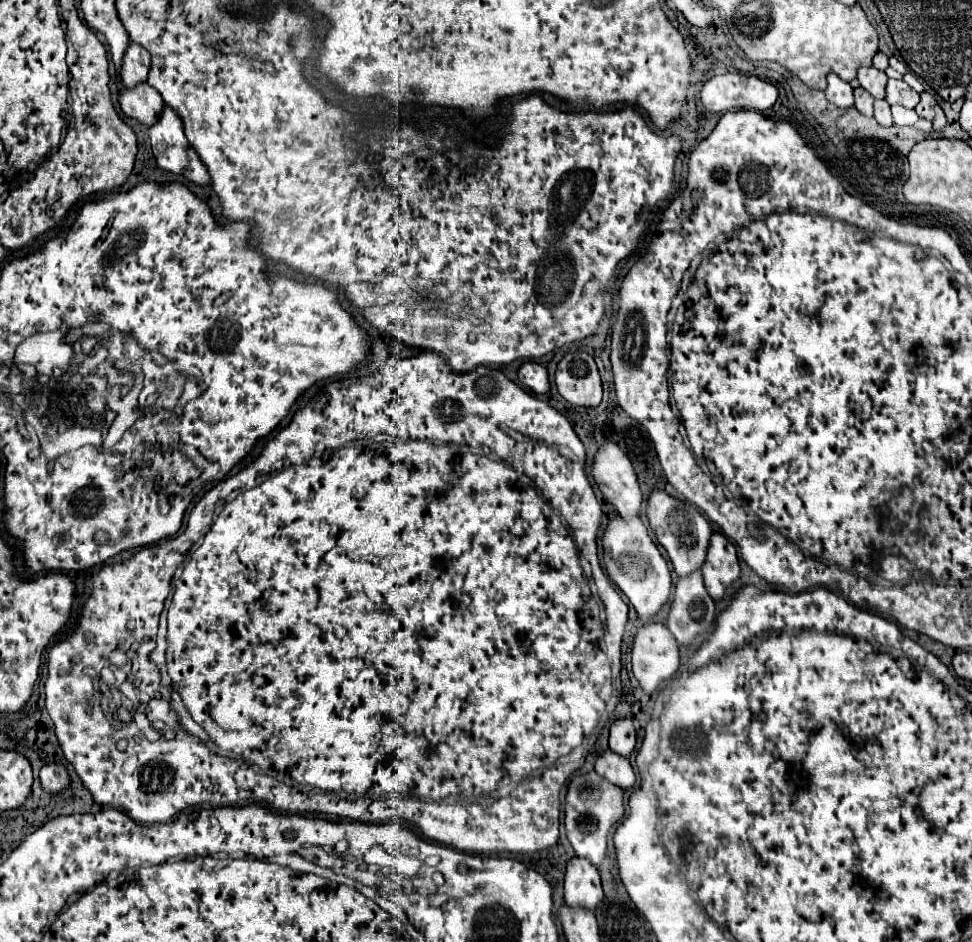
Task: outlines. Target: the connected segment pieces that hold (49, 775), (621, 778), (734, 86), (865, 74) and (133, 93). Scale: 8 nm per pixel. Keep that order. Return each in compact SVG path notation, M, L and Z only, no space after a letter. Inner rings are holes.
M46 764L40 770L40 782L42 782L42 788L46 792L56 794L56 792L60 792L68 786L70 776L68 776L68 770L62 764Z
M606 750L604 754L598 756L598 760L596 760L596 772L602 778L610 780L612 784L620 786L622 790L632 788L634 780L636 780L634 770L632 770L628 758L616 756L616 752L612 752L612 750Z
M728 72L724 76L714 76L702 88L700 100L710 112L728 110L766 110L776 102L776 86L760 80L758 76L748 76L740 72Z
M874 66L872 68L860 68L858 70L858 80L860 80L860 86L864 90L868 90L874 98L884 98L886 96L886 82L888 82L886 72L876 70Z
M136 84L136 88L120 90L120 108L128 118L134 118L146 126L152 126L164 106L162 96L148 84Z

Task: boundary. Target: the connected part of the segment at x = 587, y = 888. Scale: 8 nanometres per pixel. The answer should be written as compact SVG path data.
M572 858L564 874L564 900L570 906L596 908L602 900L602 884L596 866L590 860Z

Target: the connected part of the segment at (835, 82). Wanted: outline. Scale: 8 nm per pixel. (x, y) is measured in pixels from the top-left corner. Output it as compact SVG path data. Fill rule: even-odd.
M834 72L828 74L828 88L826 88L826 98L840 106L840 108L848 108L854 104L854 90L848 82L840 80Z

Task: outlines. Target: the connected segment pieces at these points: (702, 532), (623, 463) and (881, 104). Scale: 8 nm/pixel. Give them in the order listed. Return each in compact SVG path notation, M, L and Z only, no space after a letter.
M654 488L646 504L646 516L650 520L650 528L654 530L658 542L666 548L668 558L672 560L678 576L688 576L690 572L702 568L712 528L708 520L698 512L698 508L694 508L690 502L666 494L664 490Z
M606 442L600 446L592 462L592 476L604 498L620 512L620 516L638 516L642 492L632 462L618 444Z
M876 100L876 104L874 104L874 118L882 126L892 126L894 124L892 114L890 114L890 104L886 100Z

